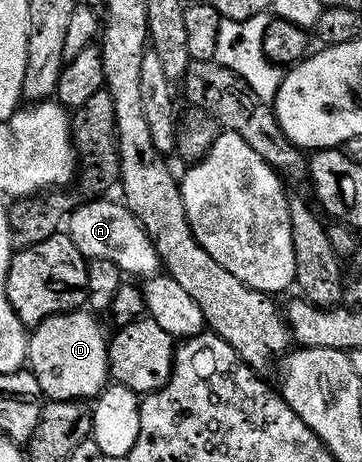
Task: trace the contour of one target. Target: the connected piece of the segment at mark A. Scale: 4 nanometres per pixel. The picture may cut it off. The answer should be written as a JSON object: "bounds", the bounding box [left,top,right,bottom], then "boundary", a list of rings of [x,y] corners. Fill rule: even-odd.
{"bounds":[67,198,159,278],"boundary":[[[89,198],[89,201],[78,203],[77,207],[69,213],[67,217],[67,234],[75,242],[75,246],[79,246],[79,254],[83,254],[86,258],[92,260],[110,260],[115,262],[115,266],[119,266],[119,270],[123,274],[129,272],[133,276],[141,276],[140,278],[148,278],[158,271],[159,261],[157,259],[157,251],[155,246],[149,240],[148,234],[145,233],[140,222],[130,214],[129,209],[124,203],[113,200],[105,200],[109,198]]]}

